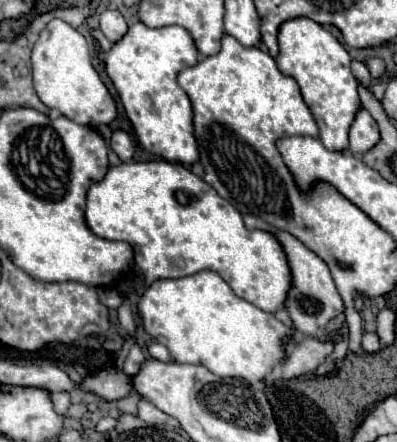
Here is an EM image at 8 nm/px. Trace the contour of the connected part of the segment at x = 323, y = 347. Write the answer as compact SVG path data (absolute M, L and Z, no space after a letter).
M300 337L296 345L288 349L288 359L284 367L284 379L308 375L314 371L330 353L334 351L334 341L312 341L310 337Z

